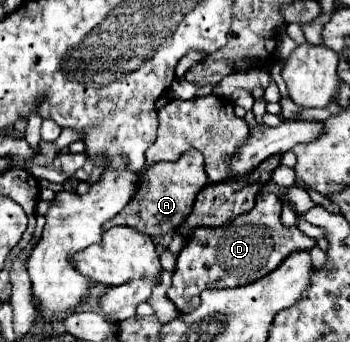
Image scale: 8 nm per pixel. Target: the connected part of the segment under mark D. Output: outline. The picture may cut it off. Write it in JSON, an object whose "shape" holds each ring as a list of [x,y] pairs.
{"shape":[[[259,193],[251,211],[231,219],[221,227],[193,229],[185,247],[177,255],[173,283],[167,289],[167,297],[181,313],[191,313],[201,303],[201,291],[249,285],[275,271],[291,253],[309,251],[315,245],[317,241],[303,235],[297,227],[285,227],[281,223],[281,203],[277,195]]]}

